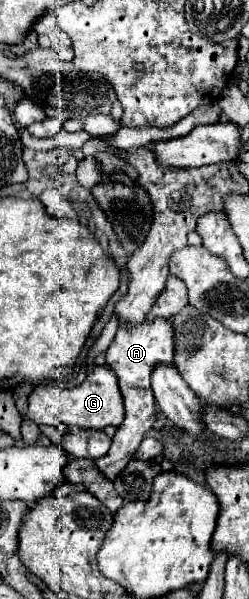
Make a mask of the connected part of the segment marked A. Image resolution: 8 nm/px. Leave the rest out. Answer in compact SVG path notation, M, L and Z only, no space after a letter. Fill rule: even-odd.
M156 318L154 322L144 322L140 326L118 328L116 338L106 350L106 366L114 370L118 378L118 386L126 406L126 418L118 426L118 432L114 434L108 454L94 462L100 474L104 474L104 478L114 480L126 468L126 464L132 460L134 452L138 450L144 434L152 428L152 422L156 416L156 404L154 404L154 394L150 388L150 374L158 362L172 364L172 356L174 356L174 332L166 318Z

